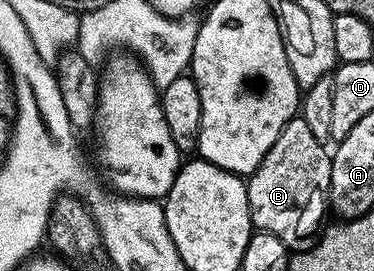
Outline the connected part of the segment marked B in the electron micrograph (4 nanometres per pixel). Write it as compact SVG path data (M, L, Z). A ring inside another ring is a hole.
M300 115L292 117L283 127L279 139L275 139L271 151L263 155L263 163L259 163L254 173L248 174L247 199L254 230L279 235L279 239L283 239L283 243L290 251L311 248L315 243L315 238L322 232L321 220L325 217L325 209L327 213L330 208L329 188L331 187L331 163L333 162L330 150L328 148L325 150L325 148L322 141L315 139L311 127L307 127L307 123Z

